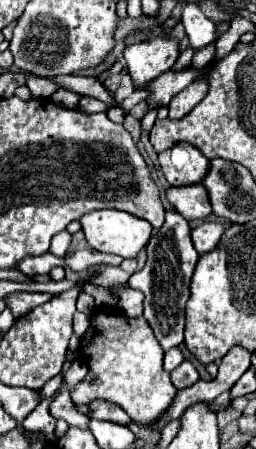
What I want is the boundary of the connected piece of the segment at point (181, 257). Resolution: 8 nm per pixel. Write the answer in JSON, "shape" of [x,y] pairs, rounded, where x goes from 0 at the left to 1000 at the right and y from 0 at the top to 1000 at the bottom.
{"shape":[[[676,463],[652,468],[645,499],[574,543],[574,584],[566,592],[504,619],[504,637],[535,641],[566,655],[566,713],[605,739],[637,780],[699,771],[715,762],[723,735],[723,673],[738,668],[738,633],[762,606],[777,561],[746,543],[746,503],[738,494],[691,477]]]}

